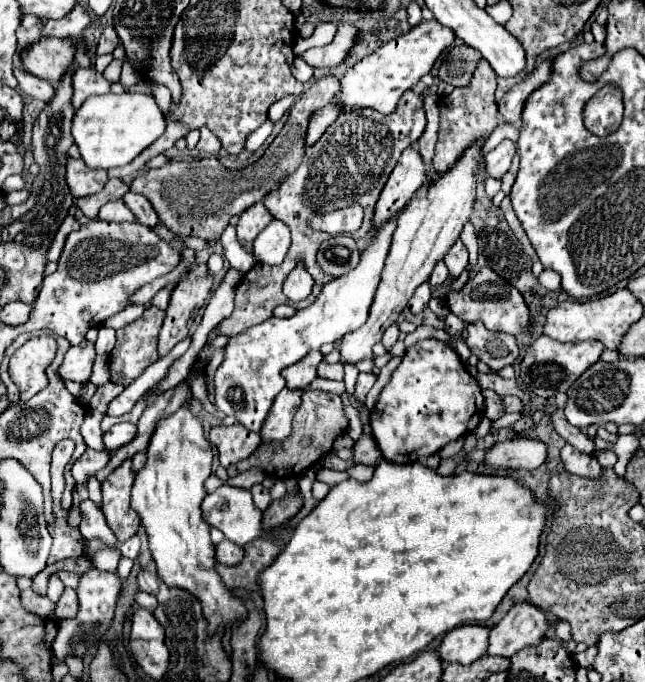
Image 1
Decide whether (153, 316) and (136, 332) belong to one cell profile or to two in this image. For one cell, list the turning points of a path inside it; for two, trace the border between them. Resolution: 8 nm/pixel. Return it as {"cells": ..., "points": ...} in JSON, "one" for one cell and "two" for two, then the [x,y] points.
{"cells":"one","points":[[150,331]]}

